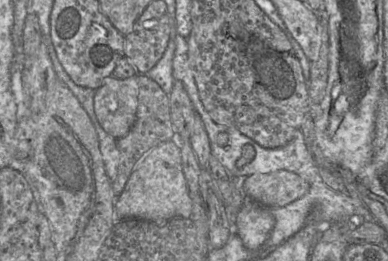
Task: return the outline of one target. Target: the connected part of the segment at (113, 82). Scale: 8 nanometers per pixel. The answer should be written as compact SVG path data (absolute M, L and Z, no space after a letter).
M108 77L96 90L94 111L101 127L115 139L129 133L137 119L137 77Z

